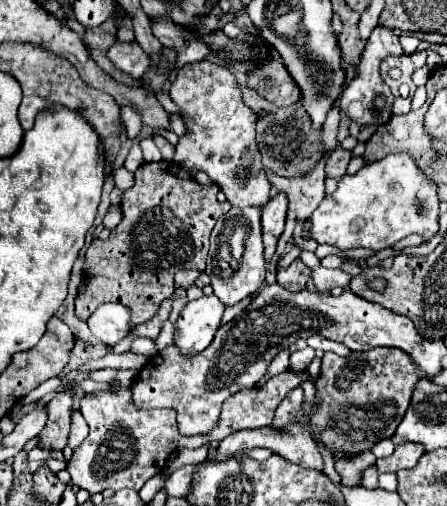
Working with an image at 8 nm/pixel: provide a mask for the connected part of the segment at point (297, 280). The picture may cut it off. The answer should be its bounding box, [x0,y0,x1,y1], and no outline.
[276,260,310,292]

